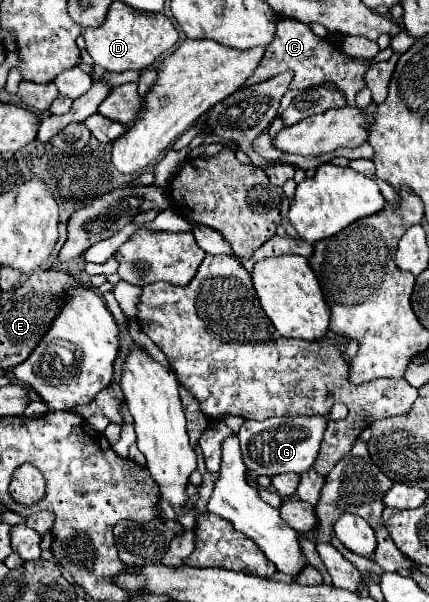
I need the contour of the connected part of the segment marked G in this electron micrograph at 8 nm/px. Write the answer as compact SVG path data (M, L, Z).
M273 417L265 421L245 421L237 433L243 461L251 473L267 477L309 471L319 455L325 427L325 417Z

